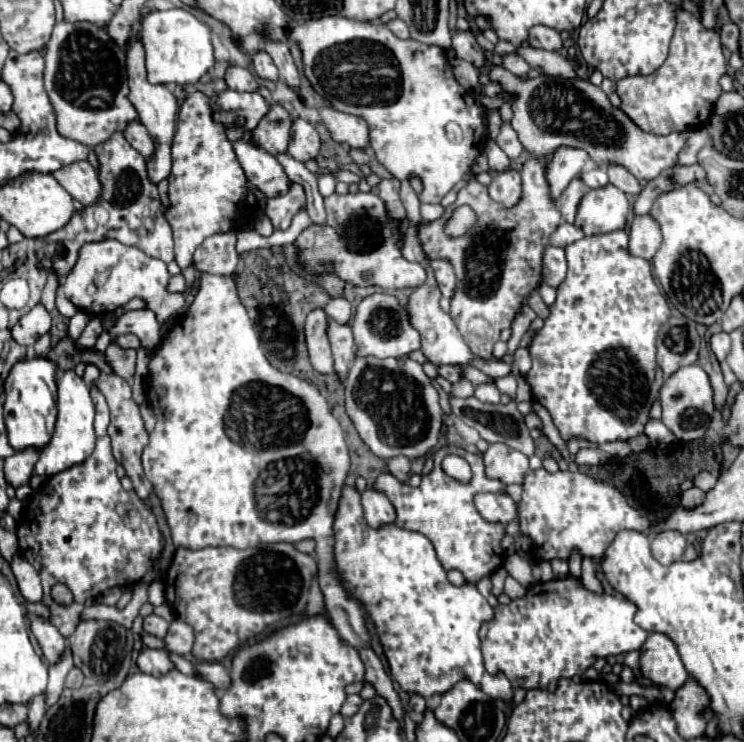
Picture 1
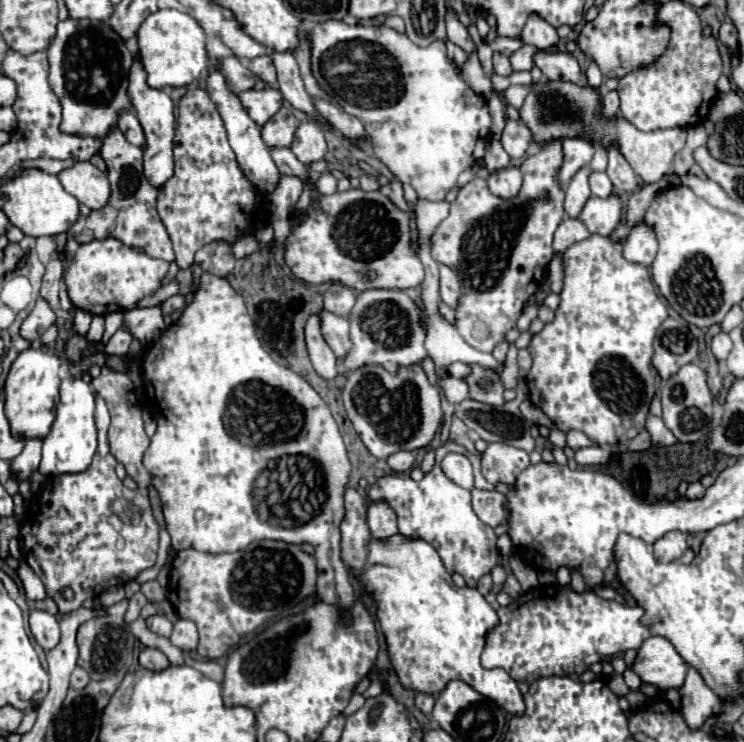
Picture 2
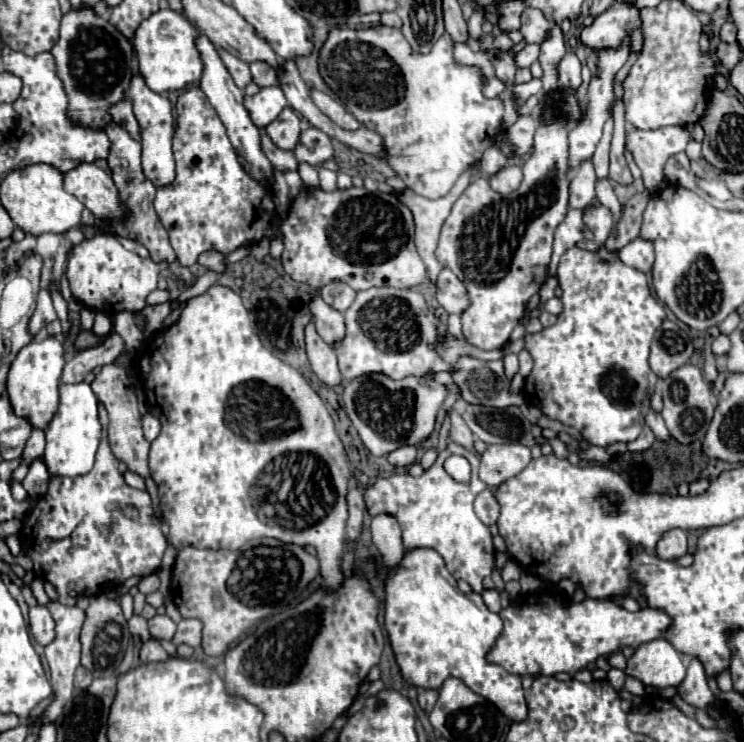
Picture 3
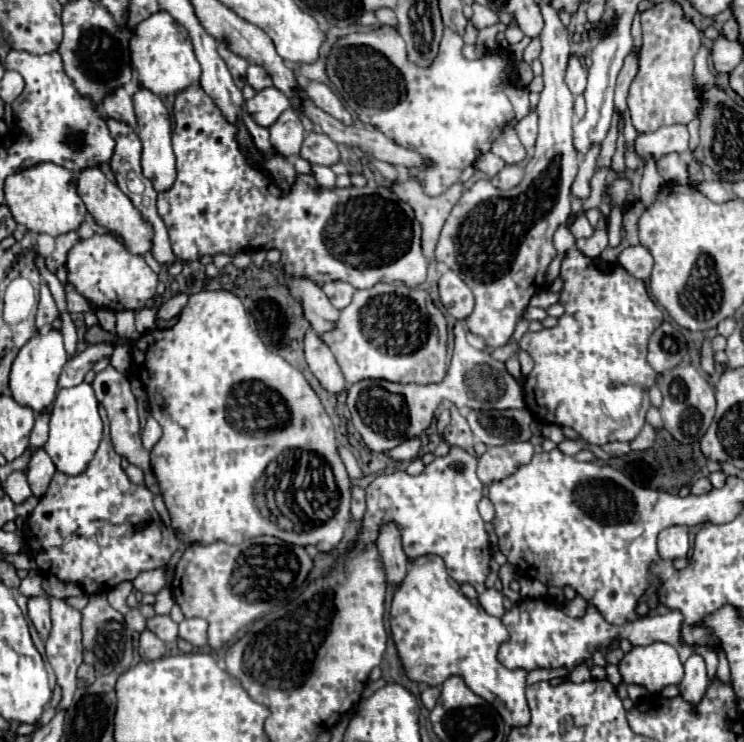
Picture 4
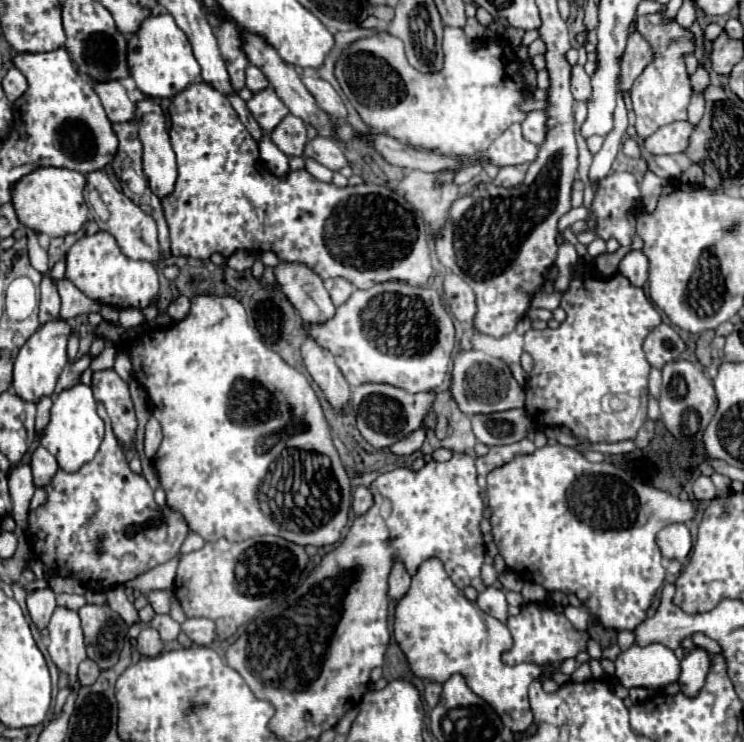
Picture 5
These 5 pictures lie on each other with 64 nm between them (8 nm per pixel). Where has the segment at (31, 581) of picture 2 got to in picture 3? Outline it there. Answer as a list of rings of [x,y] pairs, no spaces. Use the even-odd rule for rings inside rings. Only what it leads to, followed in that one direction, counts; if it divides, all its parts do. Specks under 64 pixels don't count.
[[[34,578],[34,580],[30,582],[30,590],[32,590],[34,598],[36,598],[36,600],[42,600],[42,604],[48,606],[48,610],[52,612],[52,618],[54,618],[54,622],[56,622],[56,640],[54,640],[52,644],[48,644],[48,646],[46,646],[46,652],[44,652],[44,654],[46,654],[46,662],[48,662],[48,666],[50,666],[50,682],[52,682],[52,690],[54,690],[54,700],[48,704],[48,708],[46,708],[46,710],[42,712],[42,716],[40,716],[42,726],[44,726],[44,724],[54,722],[54,720],[62,714],[64,704],[72,698],[74,672],[76,672],[76,668],[80,666],[80,640],[78,640],[78,636],[80,636],[80,628],[82,628],[82,624],[84,624],[86,612],[84,612],[82,608],[78,608],[78,606],[70,606],[70,608],[68,608],[68,606],[62,606],[60,602],[50,602],[42,586],[44,586],[44,582],[42,582],[40,578]]]

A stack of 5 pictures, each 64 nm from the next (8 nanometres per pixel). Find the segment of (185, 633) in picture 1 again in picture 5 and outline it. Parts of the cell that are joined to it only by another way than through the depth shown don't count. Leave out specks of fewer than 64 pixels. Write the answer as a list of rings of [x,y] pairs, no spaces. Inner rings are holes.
[[[188,618],[182,624],[182,632],[198,646],[212,646],[214,642],[214,624],[208,618]]]

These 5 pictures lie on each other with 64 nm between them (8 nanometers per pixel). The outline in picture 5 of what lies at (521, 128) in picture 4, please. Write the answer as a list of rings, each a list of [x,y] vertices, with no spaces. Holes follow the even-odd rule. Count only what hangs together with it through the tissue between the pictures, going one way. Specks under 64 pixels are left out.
[[[544,110],[530,112],[522,122],[522,136],[532,144],[540,144],[540,140],[544,140],[544,132],[546,132],[544,120],[546,120]]]

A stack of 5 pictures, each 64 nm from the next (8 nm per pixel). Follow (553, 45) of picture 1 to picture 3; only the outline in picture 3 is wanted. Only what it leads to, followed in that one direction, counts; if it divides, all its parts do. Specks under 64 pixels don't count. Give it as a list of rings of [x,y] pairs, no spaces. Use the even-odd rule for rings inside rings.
[[[528,8],[522,14],[522,36],[526,42],[534,42],[534,44],[542,44],[548,34],[550,34],[552,24],[544,18],[544,14],[540,10]]]

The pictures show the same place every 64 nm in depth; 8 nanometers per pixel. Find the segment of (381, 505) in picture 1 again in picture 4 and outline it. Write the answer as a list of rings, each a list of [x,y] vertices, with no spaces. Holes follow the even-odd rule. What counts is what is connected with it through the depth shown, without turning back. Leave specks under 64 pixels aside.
[[[394,522],[380,526],[378,538],[376,538],[376,548],[378,548],[380,558],[384,562],[388,582],[394,586],[400,584],[402,578],[406,576],[406,570],[408,570],[408,558],[402,550],[402,544],[400,544],[400,530]]]

